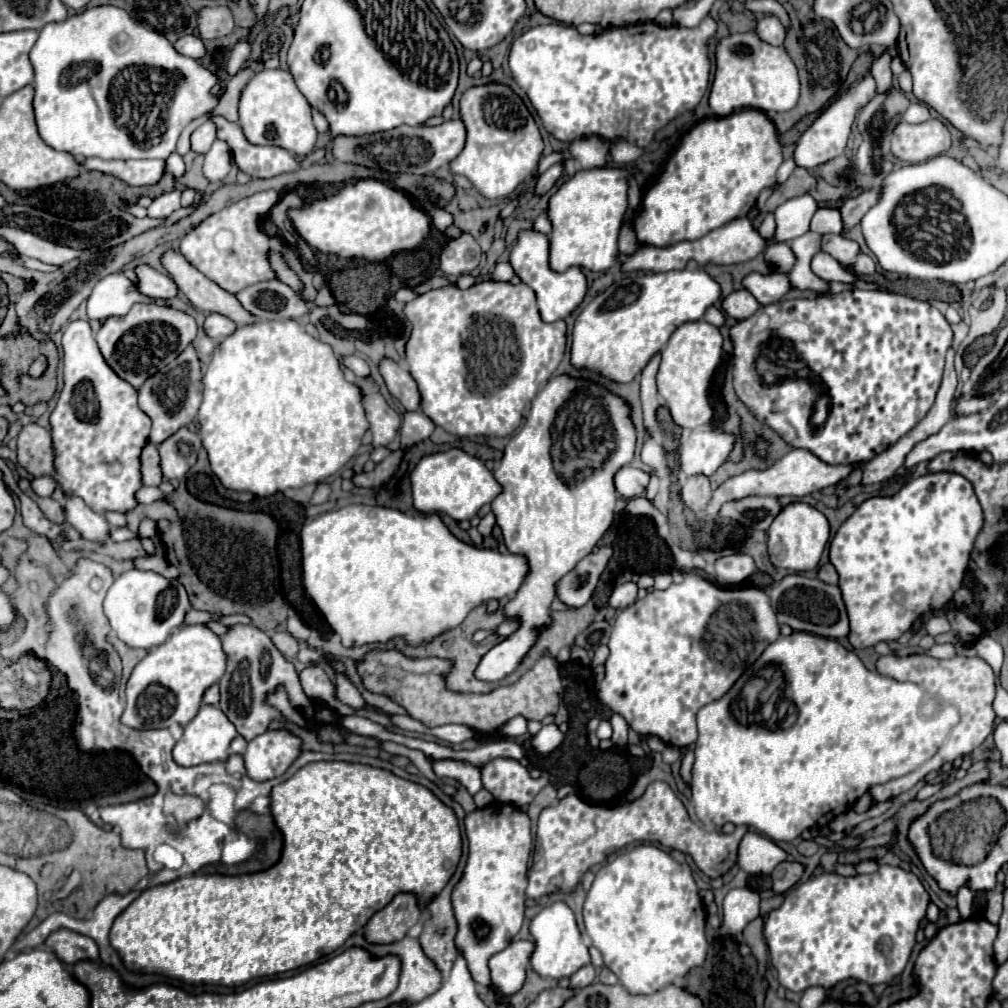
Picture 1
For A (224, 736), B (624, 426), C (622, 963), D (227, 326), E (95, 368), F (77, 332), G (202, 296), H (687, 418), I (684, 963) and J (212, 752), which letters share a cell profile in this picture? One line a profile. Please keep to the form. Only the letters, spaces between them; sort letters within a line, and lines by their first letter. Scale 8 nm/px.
A J
B
C I
D
E F
G
H

